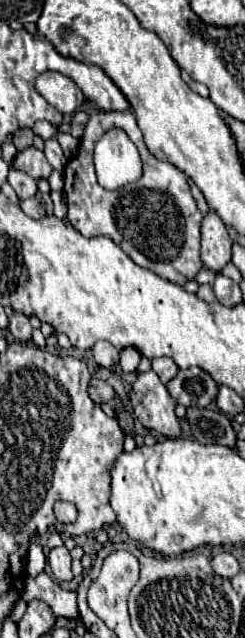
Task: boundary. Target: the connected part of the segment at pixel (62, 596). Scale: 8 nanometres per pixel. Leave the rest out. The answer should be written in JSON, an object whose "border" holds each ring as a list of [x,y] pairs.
{"border":[[[40,573],[38,577],[28,577],[22,593],[24,601],[32,599],[42,599],[44,603],[50,605],[54,615],[58,617],[68,617],[68,619],[78,619],[77,594],[74,591],[64,591],[52,577],[46,573]]]}

